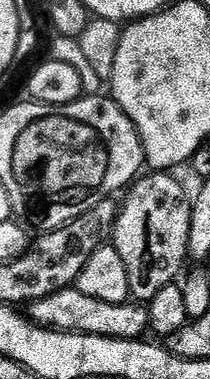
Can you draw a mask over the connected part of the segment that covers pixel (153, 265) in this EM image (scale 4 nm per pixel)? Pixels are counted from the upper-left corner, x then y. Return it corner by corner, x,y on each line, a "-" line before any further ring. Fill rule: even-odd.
148,172
137,177
123,195
124,206
122,202
116,215
111,241
118,256
122,256
122,264
126,264
130,295
140,304
151,302
162,288
173,285
184,262
189,261
193,199
184,191
183,184
172,177
176,176
168,172

